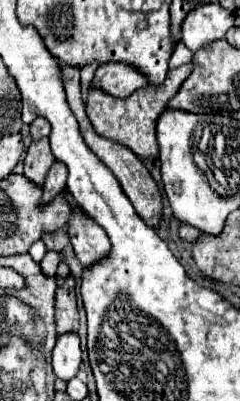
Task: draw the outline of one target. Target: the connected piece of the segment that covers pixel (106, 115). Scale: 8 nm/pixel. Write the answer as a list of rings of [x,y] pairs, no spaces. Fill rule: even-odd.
[[[191,63],[181,65],[177,69],[171,69],[171,71],[167,71],[167,77],[165,77],[161,87],[153,87],[153,85],[141,87],[139,91],[135,91],[127,99],[115,99],[115,97],[111,97],[111,95],[107,95],[103,91],[91,89],[87,93],[87,117],[89,117],[89,121],[93,125],[93,129],[101,137],[107,137],[107,139],[111,139],[111,141],[115,141],[119,145],[125,145],[135,155],[139,155],[141,161],[159,159],[159,147],[157,147],[157,139],[155,139],[157,119],[167,109],[169,99],[179,91],[181,83],[187,79],[191,69],[193,69]]]

